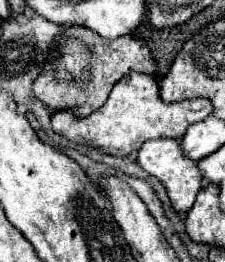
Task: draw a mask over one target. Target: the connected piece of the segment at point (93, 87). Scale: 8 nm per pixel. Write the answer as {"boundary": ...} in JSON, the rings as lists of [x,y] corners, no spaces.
{"boundary":[[[68,25],[66,27],[66,35],[80,39],[82,43],[86,43],[94,51],[92,53],[92,65],[90,65],[92,79],[90,79],[90,83],[74,83],[74,85],[68,85],[64,81],[56,81],[52,71],[46,71],[46,73],[42,71],[36,77],[34,85],[32,85],[32,93],[50,111],[68,111],[70,109],[78,119],[80,117],[86,117],[86,115],[94,113],[106,101],[106,97],[108,97],[110,89],[114,87],[114,83],[118,79],[122,79],[126,73],[130,73],[130,71],[148,73],[148,75],[154,73],[154,59],[152,59],[148,47],[142,45],[132,35],[122,35],[118,39],[104,39],[98,33],[94,33],[94,31],[86,29],[86,27],[76,27],[76,25]]]}

